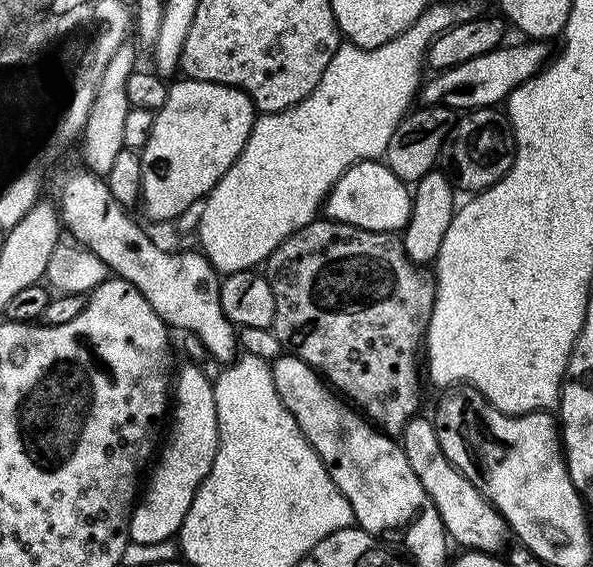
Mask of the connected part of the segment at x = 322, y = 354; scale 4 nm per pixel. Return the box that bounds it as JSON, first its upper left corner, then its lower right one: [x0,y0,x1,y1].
[266,217,436,437]

